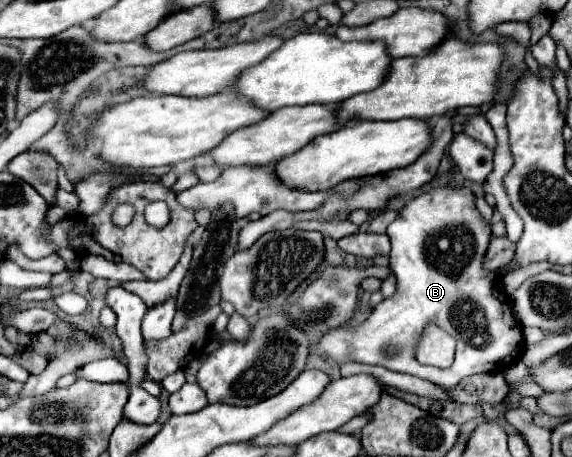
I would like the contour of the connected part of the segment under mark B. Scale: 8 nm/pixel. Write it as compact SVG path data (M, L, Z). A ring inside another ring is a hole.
M445 184L415 196L397 212L397 220L393 220L391 226L387 228L387 236L391 240L391 270L397 276L397 292L391 298L379 302L361 324L335 328L321 336L319 340L311 342L311 354L333 360L339 366L347 362L385 366L395 372L419 376L437 386L453 386L465 376L487 372L487 364L511 362L519 356L519 348L523 344L521 324L515 320L507 296L501 290L493 290L495 272L483 270L483 254L491 240L491 226L481 220L475 208L475 194L469 188ZM427 322L435 322L437 326L445 328L459 342L455 362L447 370L421 366L415 360L415 344ZM387 348L393 348L395 354L387 354Z

